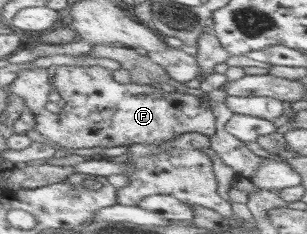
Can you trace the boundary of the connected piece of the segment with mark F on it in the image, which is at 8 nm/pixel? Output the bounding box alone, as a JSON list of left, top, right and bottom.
[33,67,215,151]

